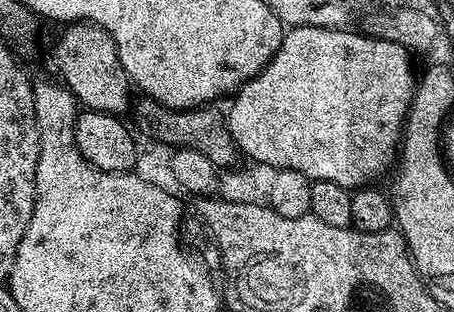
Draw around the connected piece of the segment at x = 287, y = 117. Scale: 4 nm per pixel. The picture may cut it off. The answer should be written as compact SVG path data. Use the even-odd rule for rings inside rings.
M294 26L292 28L286 29L281 36L281 43L279 48L275 52L275 56L271 61L265 65L265 68L250 81L242 84L240 90L236 91L232 95L229 110L227 109L227 121L228 128L231 132L231 136L234 138L234 143L237 146L238 151L242 155L251 158L254 163L261 163L263 165L271 165L276 170L294 170L295 172L303 172L303 176L307 176L313 182L317 181L334 181L335 184L339 184L346 188L360 188L363 186L368 186L370 184L376 183L378 180L376 178L381 178L385 173L388 175L390 173L391 167L394 165L395 159L399 153L399 147L401 145L401 135L405 129L405 115L409 113L409 105L413 99L413 91L415 89L415 74L413 78L413 62L411 59L410 51L404 50L398 43L393 43L387 41L387 39L379 39L368 36L365 32L360 32L356 34L353 28L330 28L328 26Z

